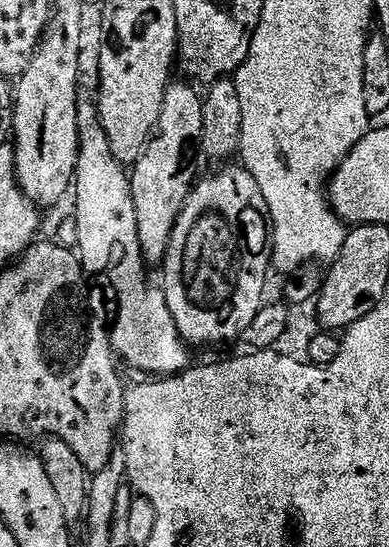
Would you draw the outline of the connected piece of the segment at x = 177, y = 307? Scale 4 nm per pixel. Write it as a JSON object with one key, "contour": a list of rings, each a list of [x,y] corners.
{"contour":[[[240,164],[226,165],[216,172],[218,174],[213,174],[210,178],[202,177],[194,185],[193,191],[189,194],[189,199],[185,202],[183,212],[177,217],[169,251],[163,263],[163,269],[165,269],[163,289],[167,300],[167,308],[179,328],[182,338],[193,348],[196,348],[196,346],[217,346],[220,342],[233,342],[240,334],[242,337],[248,332],[252,321],[255,320],[256,314],[260,312],[263,305],[261,297],[265,294],[265,277],[268,276],[269,270],[271,271],[271,223],[266,214],[267,200],[263,200],[263,192],[259,192],[259,184],[255,184],[255,176],[251,176],[251,172],[247,172],[245,167]]]}

